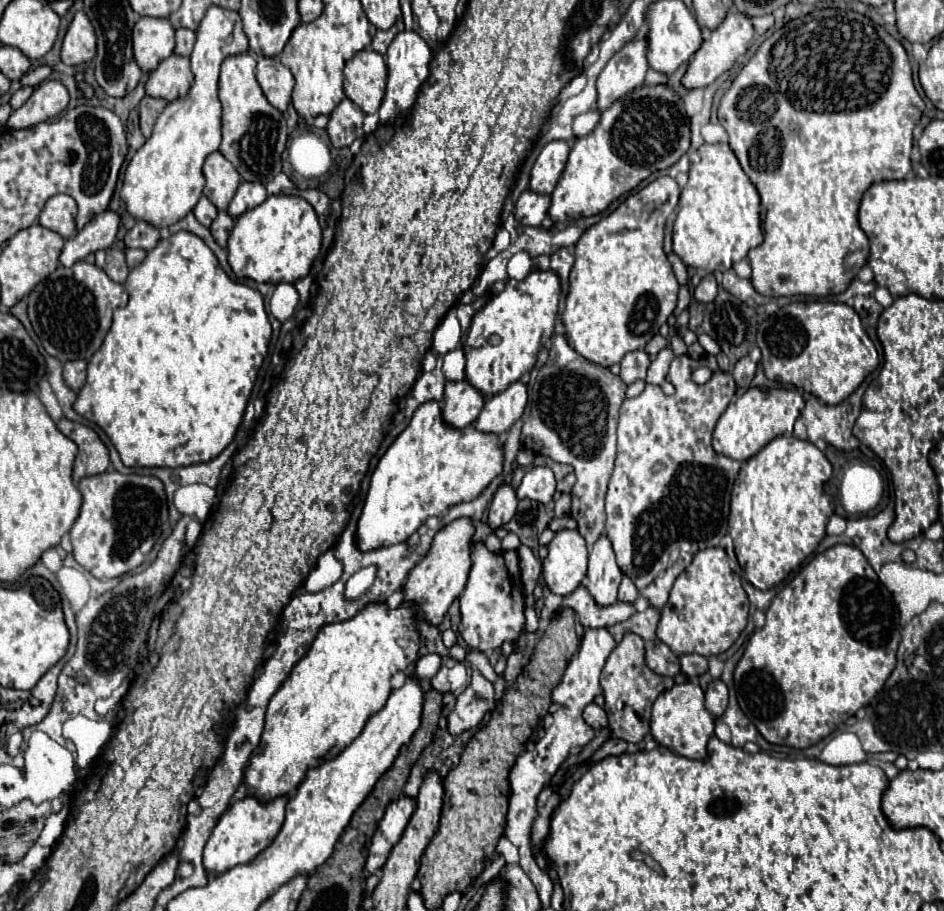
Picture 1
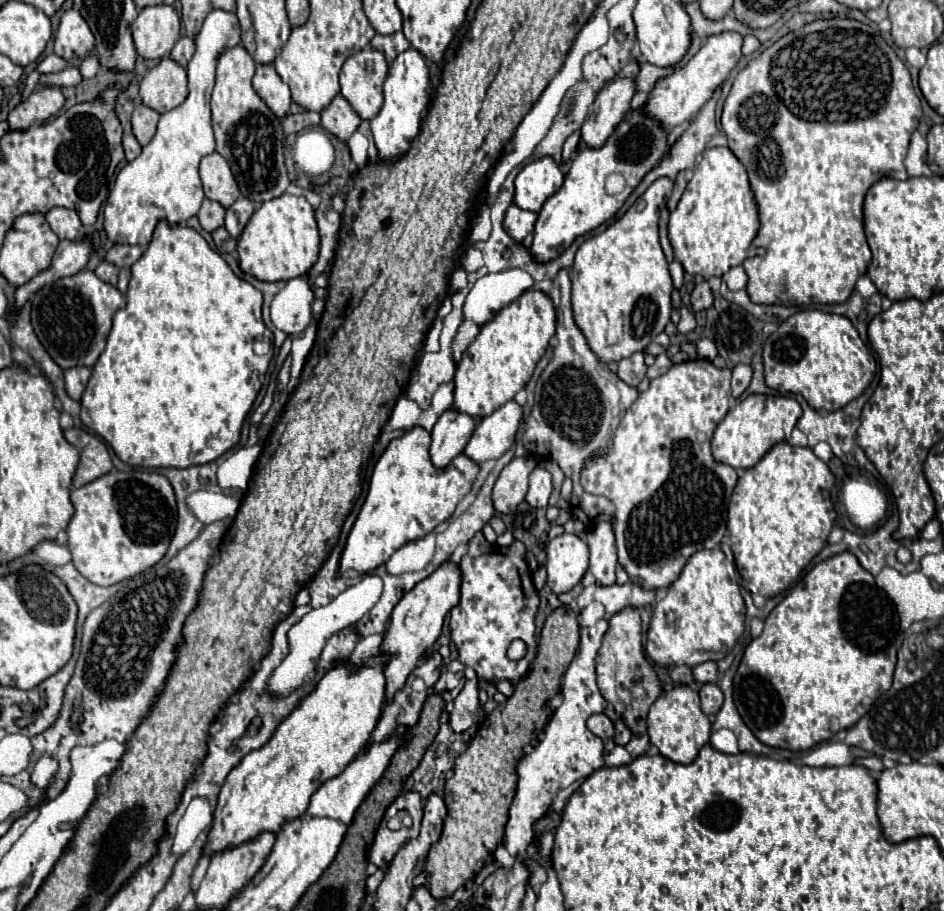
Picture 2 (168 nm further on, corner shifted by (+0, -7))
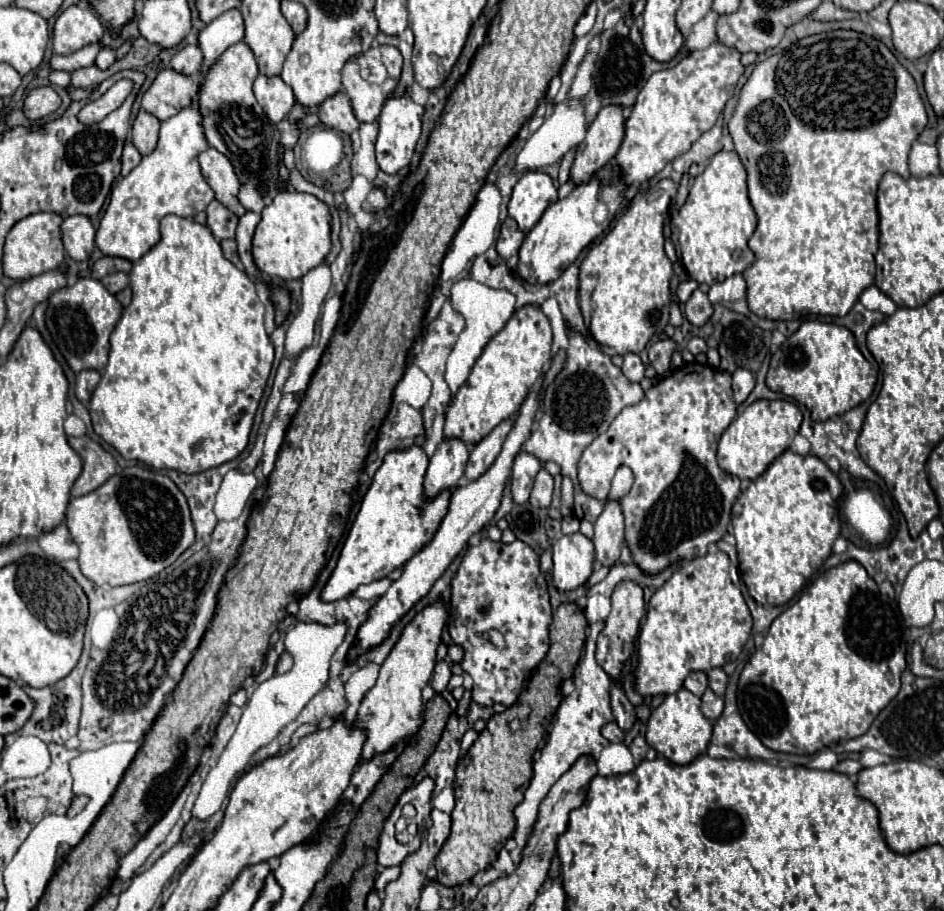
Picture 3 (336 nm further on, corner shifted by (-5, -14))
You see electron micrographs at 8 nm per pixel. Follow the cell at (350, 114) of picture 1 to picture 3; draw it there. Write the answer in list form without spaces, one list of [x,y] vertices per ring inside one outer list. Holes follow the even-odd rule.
[[[340,90],[334,96],[326,98],[318,106],[318,118],[324,126],[334,128],[334,130],[344,132],[344,134],[352,134],[360,126],[360,122],[356,120],[356,116],[352,112],[352,106],[350,106],[350,100],[348,100],[344,90]]]

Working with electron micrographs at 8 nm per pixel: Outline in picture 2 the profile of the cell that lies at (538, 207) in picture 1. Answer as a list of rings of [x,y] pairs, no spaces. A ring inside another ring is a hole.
[[[511,205],[507,209],[507,213],[505,213],[503,227],[515,241],[523,241],[527,235],[533,233],[535,221],[537,221],[537,213],[525,211],[525,209],[517,207],[517,205]]]

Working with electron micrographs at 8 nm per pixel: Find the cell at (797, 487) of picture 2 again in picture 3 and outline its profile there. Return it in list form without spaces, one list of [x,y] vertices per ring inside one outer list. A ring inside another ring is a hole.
[[[792,450],[780,454],[770,468],[750,482],[750,486],[738,496],[732,508],[732,526],[736,536],[736,550],[740,562],[740,576],[748,588],[748,594],[758,604],[782,606],[796,592],[802,590],[806,580],[824,564],[832,552],[832,544],[840,534],[840,518],[836,518],[836,502],[843,494],[838,476],[818,458],[800,456]]]

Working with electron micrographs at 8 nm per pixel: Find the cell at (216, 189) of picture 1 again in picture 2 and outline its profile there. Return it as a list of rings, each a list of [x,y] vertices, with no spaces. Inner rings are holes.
[[[211,153],[209,157],[201,159],[199,177],[203,183],[205,197],[221,203],[225,209],[233,205],[241,195],[227,161],[219,153]]]

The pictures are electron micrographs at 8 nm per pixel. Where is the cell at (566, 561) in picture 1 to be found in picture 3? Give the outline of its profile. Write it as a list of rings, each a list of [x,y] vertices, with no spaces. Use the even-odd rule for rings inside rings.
[[[582,532],[562,536],[554,542],[554,586],[562,592],[574,590],[592,574],[594,564],[594,544]]]

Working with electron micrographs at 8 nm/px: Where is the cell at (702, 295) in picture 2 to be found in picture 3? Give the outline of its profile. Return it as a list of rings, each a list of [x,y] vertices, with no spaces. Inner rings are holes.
[[[694,290],[684,306],[684,316],[694,326],[704,326],[708,322],[708,318],[712,316],[712,304],[702,290]]]

